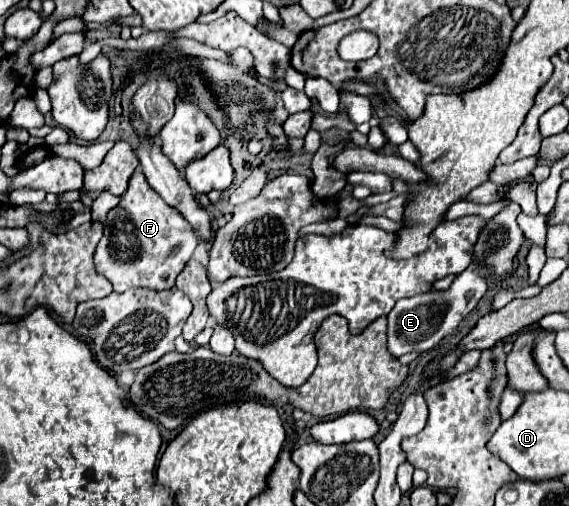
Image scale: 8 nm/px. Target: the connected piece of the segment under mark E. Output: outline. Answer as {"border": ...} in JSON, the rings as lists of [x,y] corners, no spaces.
{"border":[[[469,265],[463,273],[457,275],[453,285],[447,291],[427,291],[415,297],[399,299],[395,307],[387,313],[387,351],[395,357],[401,357],[411,351],[431,351],[447,335],[451,335],[463,317],[479,303],[487,291],[487,281],[479,275],[475,265]]]}

